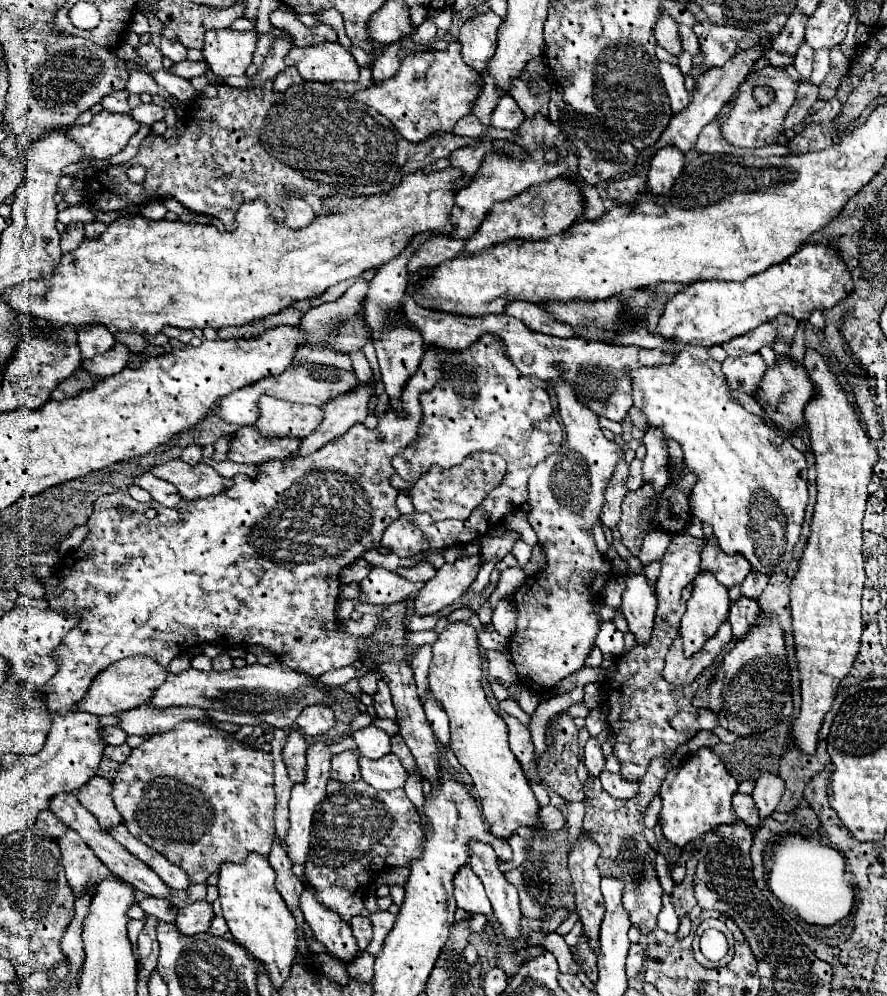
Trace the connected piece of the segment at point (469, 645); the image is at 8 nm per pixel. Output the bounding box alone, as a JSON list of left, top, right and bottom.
[429,624,547,840]

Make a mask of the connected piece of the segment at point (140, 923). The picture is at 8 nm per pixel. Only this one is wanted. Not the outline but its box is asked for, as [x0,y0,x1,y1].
[127,919,144,970]

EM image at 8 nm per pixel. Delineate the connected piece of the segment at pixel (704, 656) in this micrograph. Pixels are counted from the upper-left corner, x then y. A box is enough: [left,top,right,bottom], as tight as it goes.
[663,622,733,688]

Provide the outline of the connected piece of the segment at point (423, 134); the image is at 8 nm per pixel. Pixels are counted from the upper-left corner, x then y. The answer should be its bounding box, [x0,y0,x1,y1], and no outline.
[353,40,481,142]

